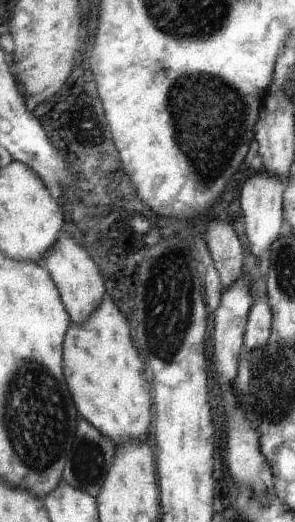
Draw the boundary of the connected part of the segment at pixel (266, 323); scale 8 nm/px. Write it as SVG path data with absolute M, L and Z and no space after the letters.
M255 300L249 308L247 323L244 331L243 344L246 350L258 350L266 346L272 328L273 316L270 307L262 300Z

